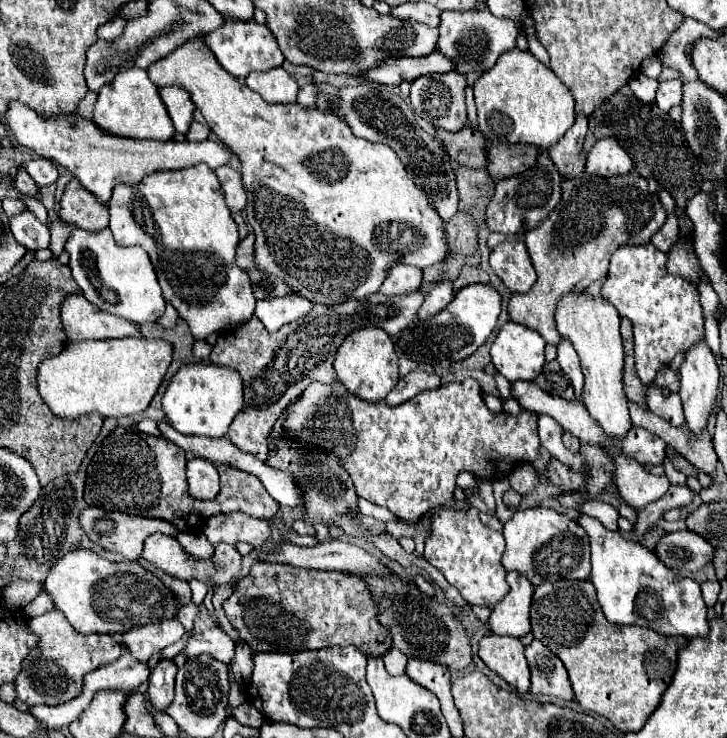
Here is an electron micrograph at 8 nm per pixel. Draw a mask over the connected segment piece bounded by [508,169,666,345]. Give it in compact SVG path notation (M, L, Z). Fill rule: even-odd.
M634 171L616 177L596 177L582 173L578 177L566 177L562 181L562 199L542 225L526 233L526 247L536 269L536 283L528 293L512 293L508 303L508 317L514 323L522 323L538 331L548 343L558 345L560 333L556 329L556 307L566 293L580 293L590 283L606 277L610 255L624 245L646 245L650 237L664 225L666 213L654 193L650 193L646 179Z

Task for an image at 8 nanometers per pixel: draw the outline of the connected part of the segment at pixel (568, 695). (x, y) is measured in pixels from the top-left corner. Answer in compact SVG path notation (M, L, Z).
M538 639L526 647L526 659L530 665L530 693L534 695L552 695L566 701L574 699L566 667L562 661Z

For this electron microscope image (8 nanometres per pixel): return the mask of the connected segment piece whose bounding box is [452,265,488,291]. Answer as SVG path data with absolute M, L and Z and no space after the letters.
M464 265L464 267L460 269L460 275L458 275L458 279L454 281L452 289L454 289L454 291L460 291L462 287L466 287L466 285L470 285L470 283L488 283L488 273L482 271L480 267Z

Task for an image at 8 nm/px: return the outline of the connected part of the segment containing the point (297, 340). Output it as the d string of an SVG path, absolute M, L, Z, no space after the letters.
M414 291L410 295L392 295L392 297L382 293L372 293L370 297L358 301L346 301L334 307L314 305L314 309L306 317L302 317L302 321L284 325L276 333L268 333L262 321L254 315L250 321L246 321L246 325L220 335L216 345L212 347L210 361L214 365L236 369L244 379L244 409L230 425L228 431L230 441L238 449L252 453L262 463L266 463L268 459L266 439L276 419L282 415L284 407L294 397L302 395L302 391L310 383L318 381L330 385L336 379L332 363L342 339L354 329L366 325L382 327L388 335L400 335L416 319L422 301L424 301L422 291Z

